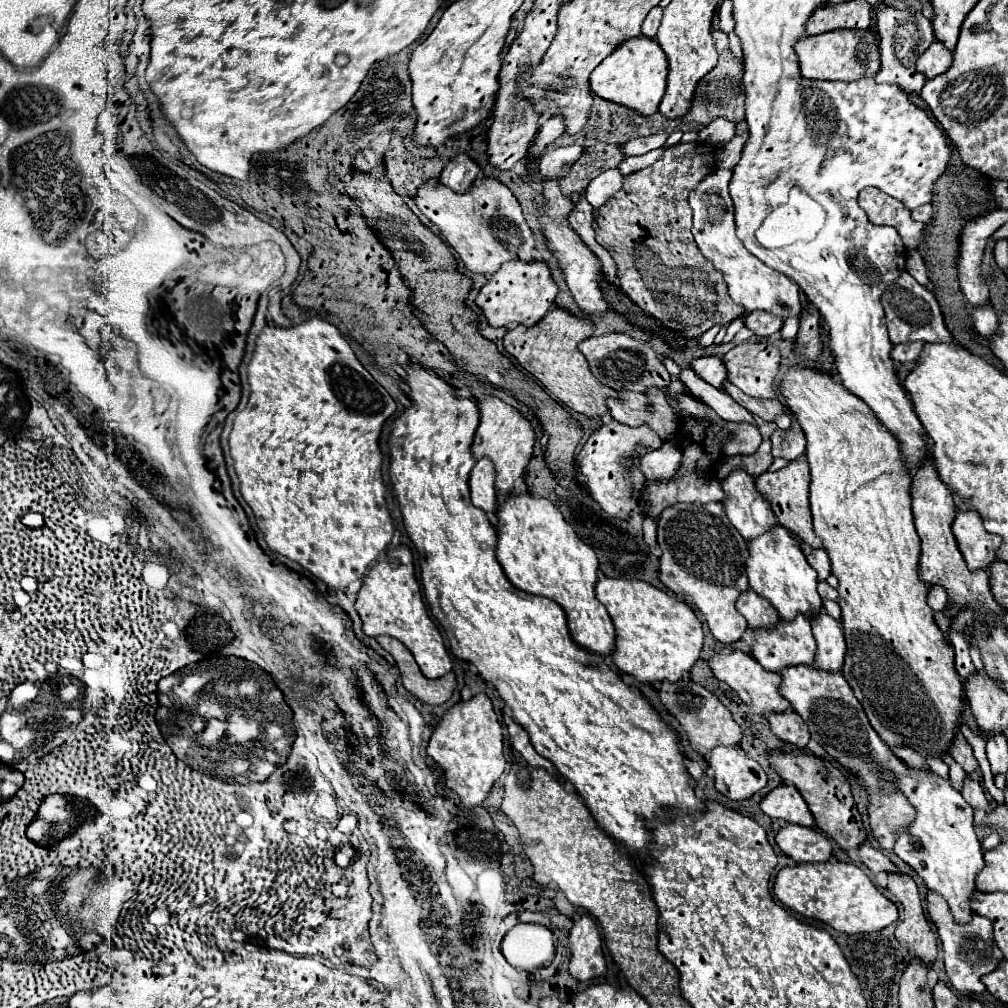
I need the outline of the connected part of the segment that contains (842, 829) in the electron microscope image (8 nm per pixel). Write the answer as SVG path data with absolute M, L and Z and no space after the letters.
M775 751L769 757L769 763L785 781L789 781L797 787L797 791L801 793L801 797L809 805L809 811L811 811L817 827L825 835L829 835L839 845L841 851L857 849L867 839L867 831L861 823L861 815L855 809L849 781L847 781L845 771L841 769L841 765L837 761L825 761L825 759L815 757L811 753L791 755L791 753Z

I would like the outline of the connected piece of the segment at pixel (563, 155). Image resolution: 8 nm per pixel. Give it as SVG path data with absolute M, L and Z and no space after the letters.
M567 145L567 147L557 147L553 151L545 151L539 161L539 173L545 179L555 177L555 173L559 173L559 169L563 165L575 163L581 153L583 153L583 149L579 145Z

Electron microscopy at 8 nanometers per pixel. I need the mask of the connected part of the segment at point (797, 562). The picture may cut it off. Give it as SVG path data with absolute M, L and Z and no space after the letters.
M775 525L771 531L747 541L749 559L747 559L747 577L749 587L763 595L779 611L781 619L793 619L797 613L811 617L811 611L821 607L821 597L817 593L817 573L807 563L797 537L781 525Z

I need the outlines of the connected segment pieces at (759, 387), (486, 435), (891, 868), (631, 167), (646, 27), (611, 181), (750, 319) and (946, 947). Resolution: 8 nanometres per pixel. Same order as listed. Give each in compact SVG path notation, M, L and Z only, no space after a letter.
M745 341L725 353L723 365L727 369L727 381L739 387L749 397L777 397L777 371L781 353L777 345L761 341Z
M483 397L477 401L479 411L481 411L481 421L475 433L475 441L471 447L471 453L477 459L487 457L497 473L497 501L499 505L515 491L513 483L525 475L525 467L531 461L531 453L533 453L533 445L535 445L535 433L531 429L531 423L511 405L503 403L497 397Z
M867 841L859 847L859 857L861 861L877 875L877 873L895 873L897 867L889 861L889 857L877 849L873 849Z
M661 147L657 149L657 151L649 151L649 153L639 155L639 157L625 157L625 159L617 165L617 169L619 169L623 175L631 175L631 173L635 173L635 171L647 167L647 165L653 165L665 149L667 148Z
M655 7L655 9L649 13L649 17L643 21L641 35L643 35L643 37L651 37L651 39L655 39L655 37L657 37L659 23L661 23L661 7Z
M609 169L603 171L601 175L597 175L585 193L587 203L591 203L595 209L599 209L599 205L603 205L603 201L607 201L607 197L611 197L611 193L615 193L615 189L619 189L623 175L617 169Z
M749 311L743 321L745 321L745 327L751 329L757 337L773 335L783 325L783 319L779 319L773 313L767 313L767 311Z
M927 891L927 911L929 911L929 917L931 917L937 933L939 933L941 945L943 945L943 959L945 959L945 969L947 969L951 985L961 995L983 993L985 987L981 983L981 975L991 973L993 969L997 969L999 961L1003 959L1003 953L1001 953L1001 949L997 947L997 943L993 939L991 921L977 915L977 913L973 913L969 923L957 923L951 917L949 907L943 901L943 897L939 897L935 891Z

